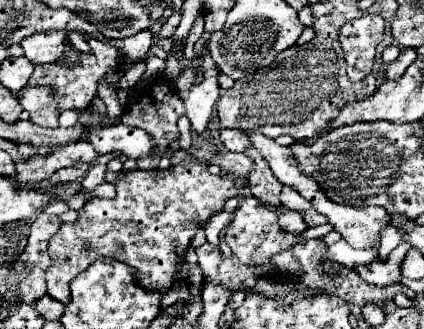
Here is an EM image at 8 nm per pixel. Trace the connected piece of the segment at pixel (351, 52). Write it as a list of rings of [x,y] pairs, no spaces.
[[[361,16],[341,28],[339,42],[351,80],[361,80],[371,72],[375,48],[383,38],[383,28],[385,20],[381,16]]]

